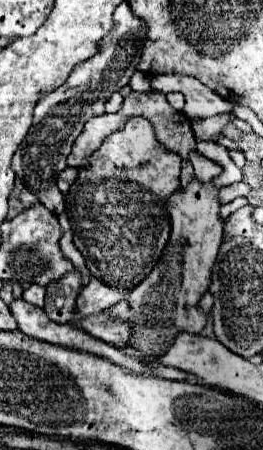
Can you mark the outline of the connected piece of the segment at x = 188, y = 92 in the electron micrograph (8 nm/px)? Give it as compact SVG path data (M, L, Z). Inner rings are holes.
M157 75L151 77L151 87L161 93L179 91L185 95L185 107L183 113L189 119L207 119L215 115L233 115L233 103L225 97L219 97L219 93L213 93L207 85L199 83L195 77L187 75Z

